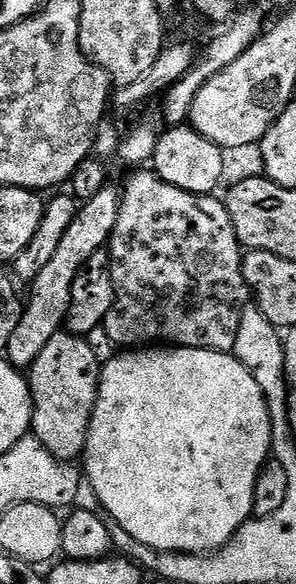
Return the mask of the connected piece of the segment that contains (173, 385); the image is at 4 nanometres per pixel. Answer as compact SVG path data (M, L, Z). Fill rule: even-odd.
M144 346L139 350L124 350L100 369L100 393L94 406L94 414L88 431L88 441L82 457L82 472L92 483L103 511L120 523L119 527L138 542L159 552L215 552L236 533L252 516L254 486L261 468L272 451L270 414L267 413L266 398L254 376L226 352L211 352L205 348L177 348L175 346Z

